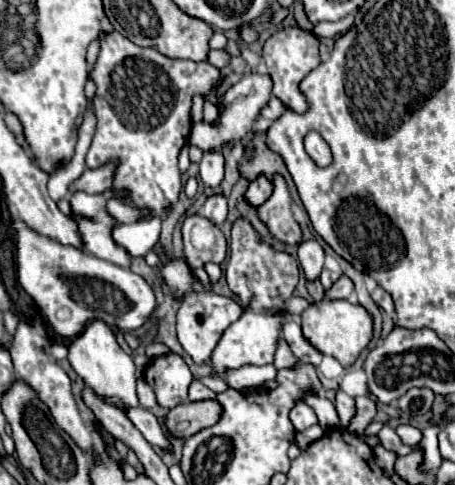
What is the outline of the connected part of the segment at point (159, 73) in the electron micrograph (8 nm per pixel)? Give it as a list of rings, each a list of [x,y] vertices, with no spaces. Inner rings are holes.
[[[103,31],[99,41],[101,49],[89,71],[89,77],[97,87],[91,101],[97,127],[87,153],[87,167],[97,169],[117,161],[113,191],[127,191],[121,203],[147,209],[149,219],[165,219],[181,191],[177,155],[191,131],[191,97],[195,93],[205,95],[213,91],[219,83],[219,69],[205,61],[169,59],[153,49],[137,47],[117,31]]]

